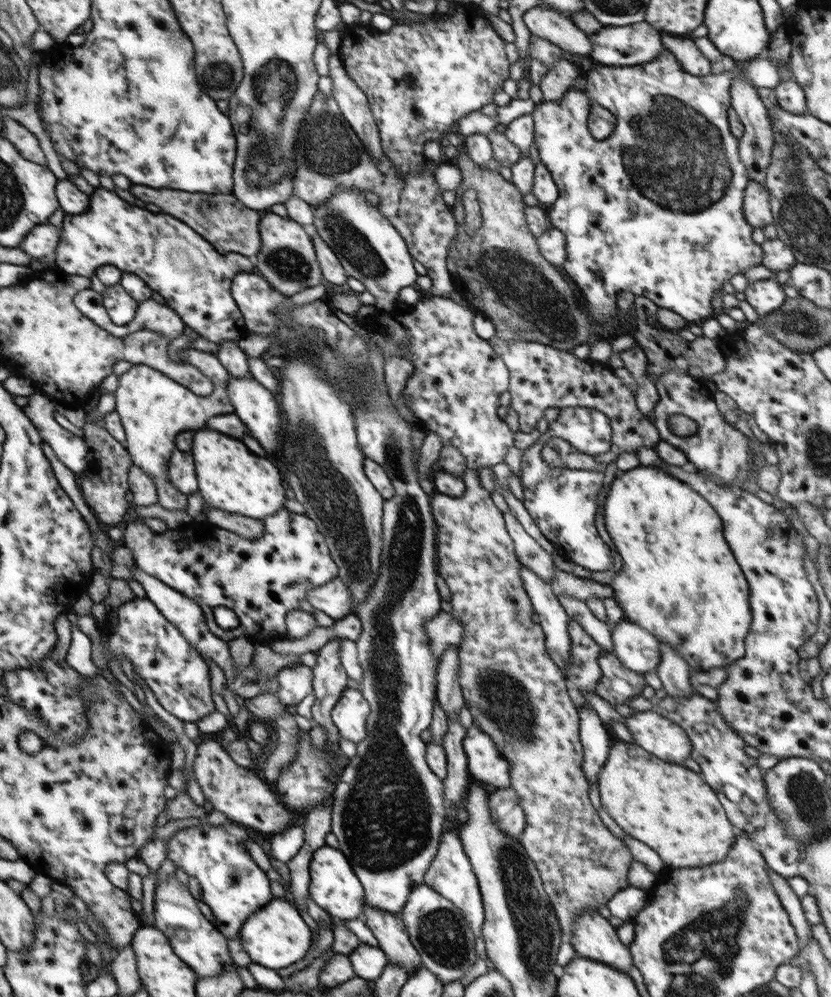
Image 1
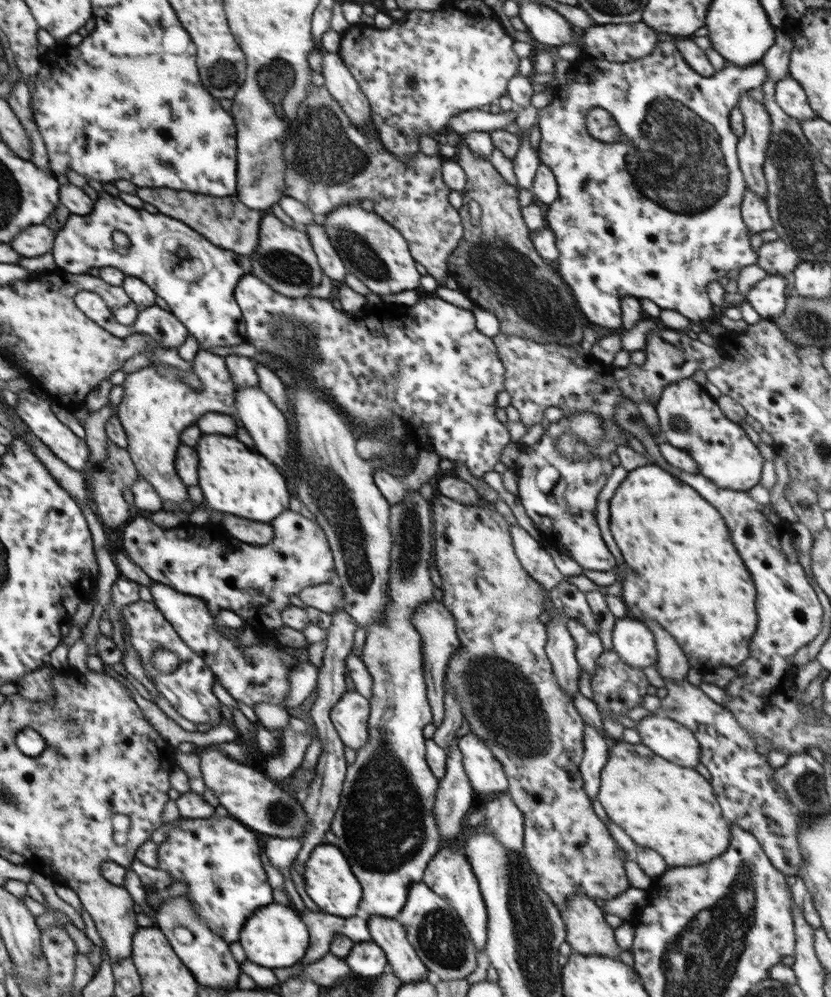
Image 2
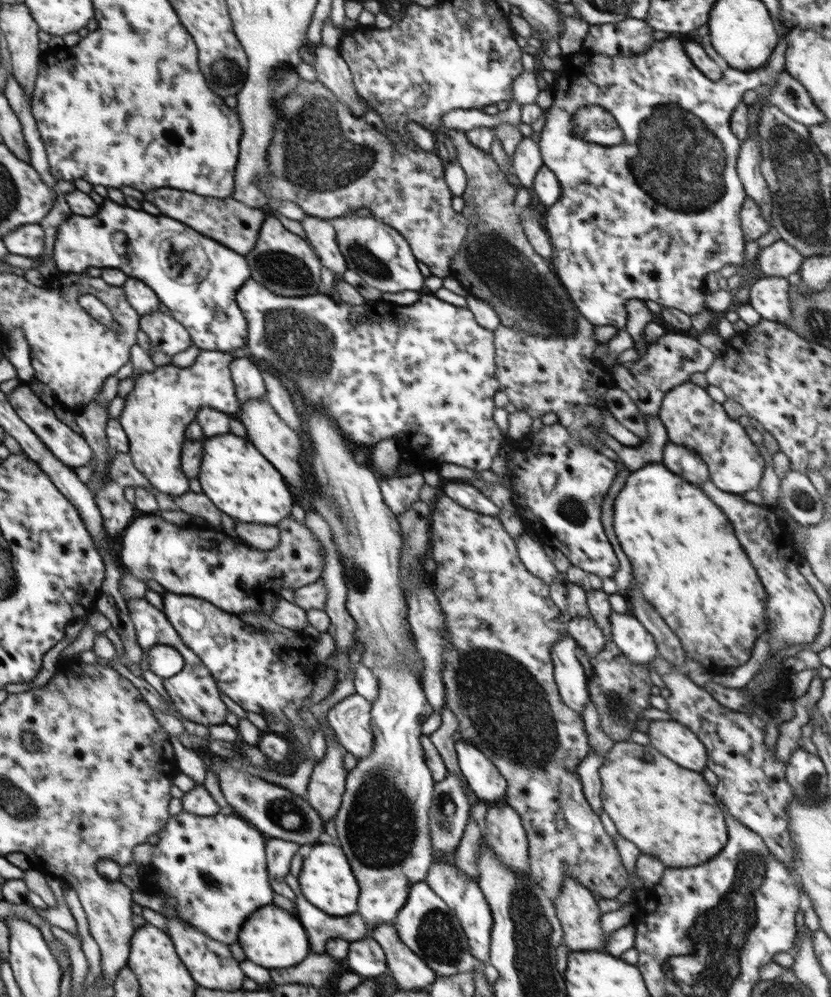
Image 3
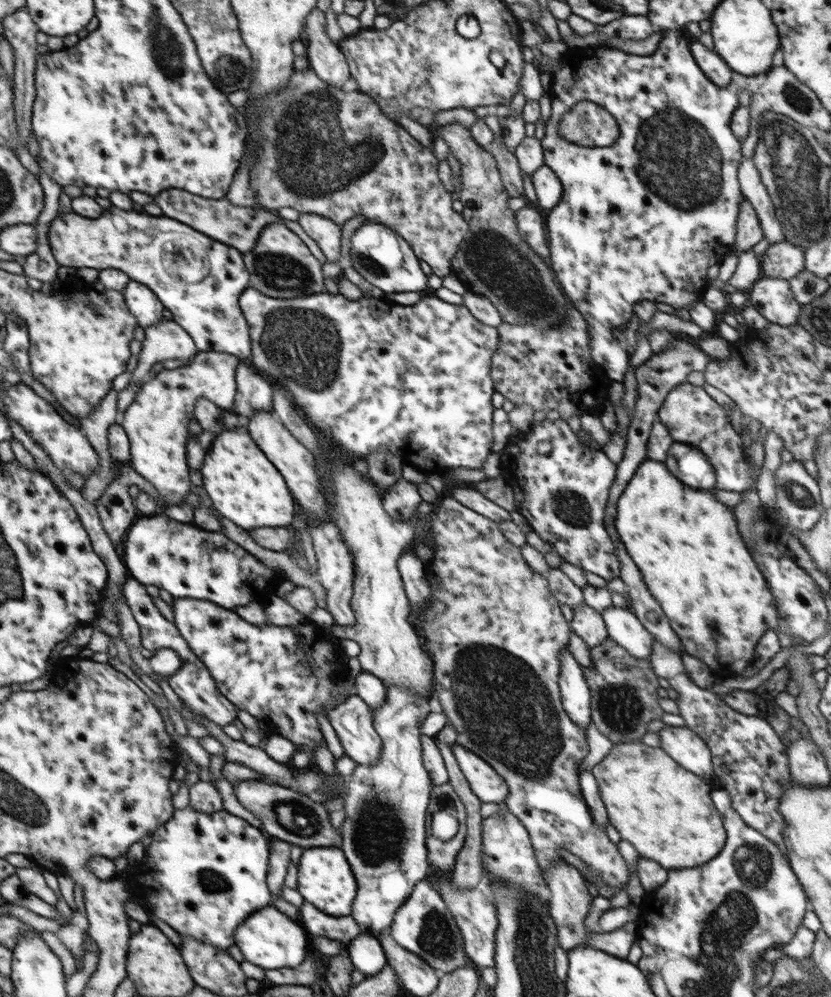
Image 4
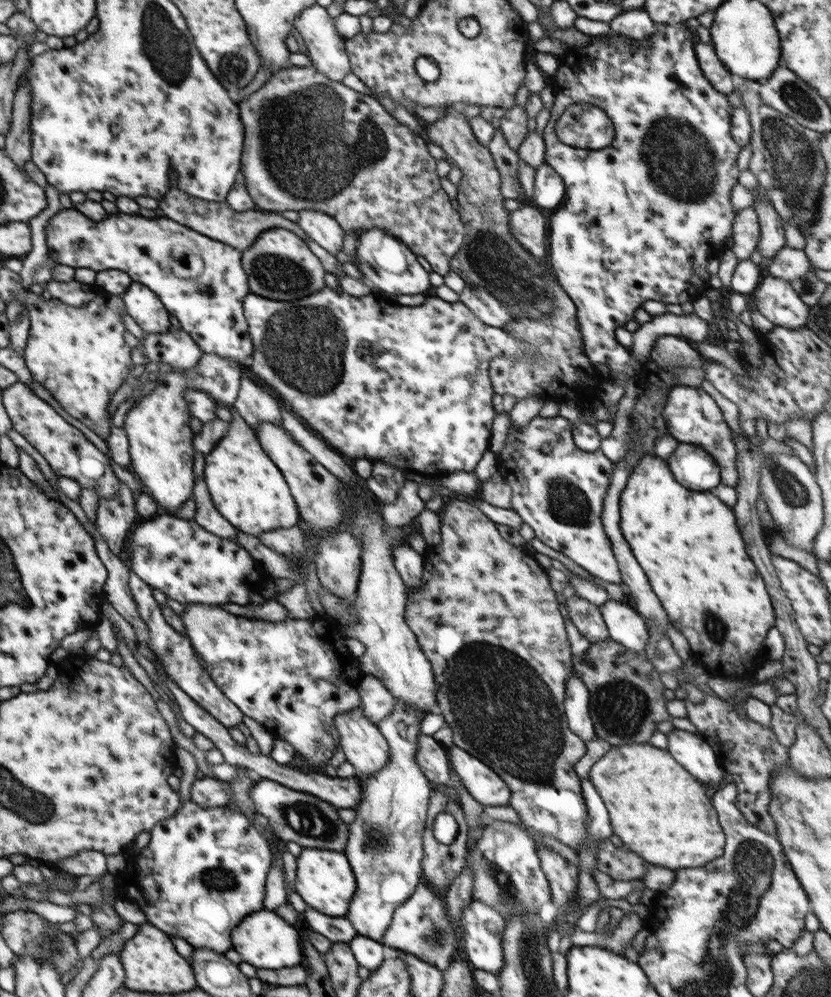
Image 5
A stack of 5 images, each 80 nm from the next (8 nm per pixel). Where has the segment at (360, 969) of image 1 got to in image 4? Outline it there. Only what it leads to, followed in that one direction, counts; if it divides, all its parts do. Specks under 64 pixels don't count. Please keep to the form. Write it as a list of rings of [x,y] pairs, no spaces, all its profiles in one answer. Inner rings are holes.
[[[360,934],[346,946],[352,966],[364,975],[374,975],[388,965],[384,949],[377,937]]]

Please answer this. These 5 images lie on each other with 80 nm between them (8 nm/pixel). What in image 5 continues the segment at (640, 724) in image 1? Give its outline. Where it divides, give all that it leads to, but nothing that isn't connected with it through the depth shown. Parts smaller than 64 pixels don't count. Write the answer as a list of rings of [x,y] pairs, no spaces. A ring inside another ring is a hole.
[[[676,728],[667,735],[668,749],[667,751],[688,771],[696,780],[699,780],[708,790],[720,789],[726,779],[726,774],[721,770],[721,766],[717,761],[716,753],[713,748],[698,734],[678,730]]]

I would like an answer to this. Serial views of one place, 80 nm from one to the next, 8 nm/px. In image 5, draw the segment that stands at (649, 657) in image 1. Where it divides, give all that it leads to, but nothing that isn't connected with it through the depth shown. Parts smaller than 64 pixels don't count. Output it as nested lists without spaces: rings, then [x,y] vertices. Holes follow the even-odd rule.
[[[608,599],[599,610],[612,640],[634,652],[645,650],[649,629],[636,609],[625,602]]]

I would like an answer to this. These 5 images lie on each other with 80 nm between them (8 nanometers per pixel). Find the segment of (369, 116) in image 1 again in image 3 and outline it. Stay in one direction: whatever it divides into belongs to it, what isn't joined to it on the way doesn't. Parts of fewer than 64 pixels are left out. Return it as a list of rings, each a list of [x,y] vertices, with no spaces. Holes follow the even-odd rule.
[[[320,42],[312,45],[310,51],[315,56],[314,68],[318,81],[329,88],[355,115],[365,113],[367,103],[356,92],[349,66],[339,53]]]

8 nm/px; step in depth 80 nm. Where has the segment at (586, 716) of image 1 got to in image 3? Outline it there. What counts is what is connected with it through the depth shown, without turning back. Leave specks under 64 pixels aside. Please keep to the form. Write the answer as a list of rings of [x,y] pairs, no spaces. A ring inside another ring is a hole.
[[[591,750],[588,756],[579,764],[578,774],[583,786],[583,793],[596,814],[602,814],[603,804],[601,801],[601,780],[598,769],[604,760],[604,754],[598,754]]]

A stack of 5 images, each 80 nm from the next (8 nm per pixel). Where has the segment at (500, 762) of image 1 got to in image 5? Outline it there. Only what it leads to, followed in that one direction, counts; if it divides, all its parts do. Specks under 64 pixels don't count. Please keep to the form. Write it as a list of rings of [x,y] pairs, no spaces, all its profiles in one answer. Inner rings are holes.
[[[456,745],[447,748],[449,762],[462,781],[463,787],[484,806],[506,806],[511,792],[509,786],[476,756],[458,748]]]

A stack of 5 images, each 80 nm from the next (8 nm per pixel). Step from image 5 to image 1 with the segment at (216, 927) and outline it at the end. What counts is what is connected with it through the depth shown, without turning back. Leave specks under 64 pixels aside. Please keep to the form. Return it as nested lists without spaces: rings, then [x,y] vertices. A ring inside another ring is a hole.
[[[232,822],[221,826],[200,824],[173,834],[168,840],[168,846],[166,846],[166,859],[174,863],[175,869],[181,868],[188,876],[198,880],[202,893],[201,900],[211,908],[211,914],[215,915],[215,923],[213,924],[226,938],[238,937],[246,919],[273,900],[270,888],[271,880],[252,860],[250,852],[244,846],[244,843],[251,840],[248,833],[247,828]]]

